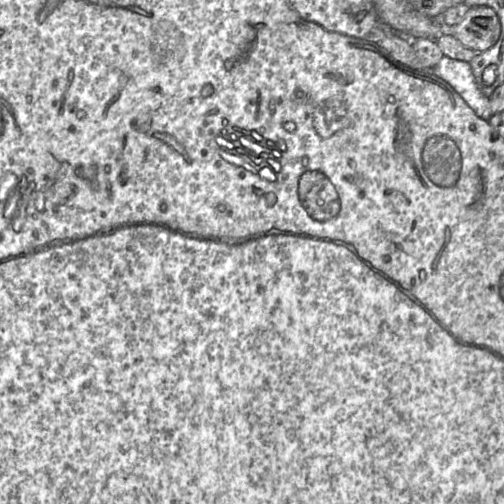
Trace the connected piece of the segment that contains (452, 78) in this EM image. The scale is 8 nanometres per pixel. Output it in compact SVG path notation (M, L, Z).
M444 55L431 70L449 83L478 117L490 119L492 116L490 100L479 90L469 62Z

